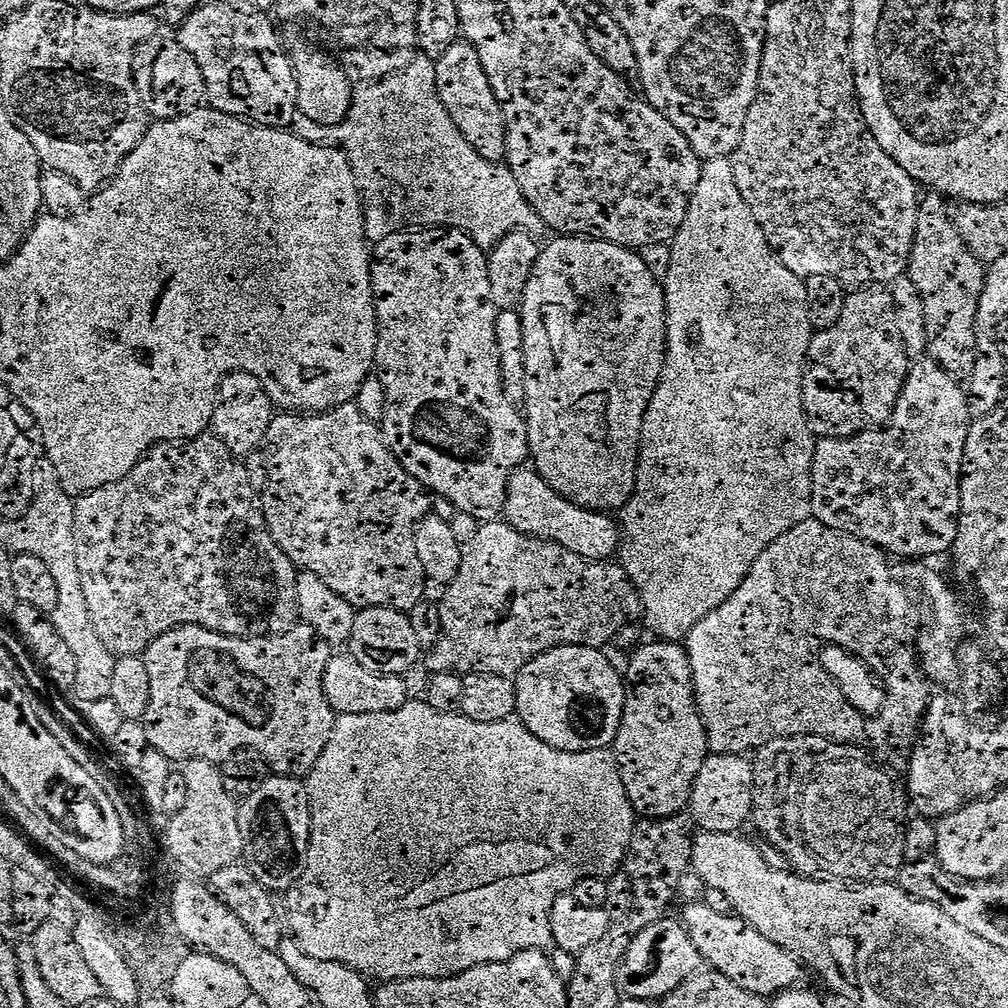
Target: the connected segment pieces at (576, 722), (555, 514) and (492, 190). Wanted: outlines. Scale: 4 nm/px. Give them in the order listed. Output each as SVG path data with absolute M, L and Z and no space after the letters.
M557 644L555 648L548 648L545 652L538 652L535 656L525 660L514 676L516 685L515 715L546 746L558 750L580 750L586 742L604 723L608 715L624 707L625 686L621 669L615 668L600 648L591 648L581 644Z
M524 466L519 469L518 484L519 480L520 520L518 519L518 527L521 532L524 532L528 536L537 536L543 540L554 542L558 546L570 550L570 554L578 554L582 558L611 561L613 557L617 555L622 533L619 523L617 523L609 513L595 512L593 508L583 508L574 502L570 502L566 498L562 498L562 494L555 492L555 490L541 478L539 472L533 470L531 467Z
M427 58L413 60L385 80L361 83L352 93L352 105L346 118L335 128L321 128L318 122L310 122L310 118L299 114L290 128L298 138L309 140L311 144L328 141L346 154L363 196L364 233L370 242L386 238L394 230L457 228L479 248L490 250L510 232L523 230L536 234L542 228L540 215L530 206L526 194L522 194L522 186L518 186L507 163L495 164L482 158L482 154L462 138L462 130L454 126L446 106L442 106L436 85L436 65Z

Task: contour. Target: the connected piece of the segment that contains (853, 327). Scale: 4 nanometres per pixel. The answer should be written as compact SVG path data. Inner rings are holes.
M860 286L849 291L844 298L842 306L842 316L829 328L821 328L815 333L808 347L808 356L804 359L804 377L802 378L802 402L804 403L804 413L808 419L808 426L811 435L816 438L854 436L857 432L862 432L877 426L887 424L888 419L894 414L894 406L904 389L904 383L908 377L910 367L910 351L903 344L901 331L898 330L898 314L894 314L894 298L891 291L884 286Z

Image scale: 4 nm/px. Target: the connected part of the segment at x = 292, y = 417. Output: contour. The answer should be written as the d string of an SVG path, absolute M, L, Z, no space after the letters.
M355 403L339 404L336 408L329 408L327 412L313 412L311 414L276 414L273 415L270 426L264 435L262 445L263 459L266 461L267 480L262 489L262 511L264 522L268 526L268 533L274 542L286 554L286 558L297 569L313 572L335 594L341 595L346 602L353 606L392 606L396 600L404 600L416 588L416 583L422 580L418 550L414 550L414 530L422 517L429 515L429 493L396 461L394 454L389 450L381 429L376 428L356 409Z

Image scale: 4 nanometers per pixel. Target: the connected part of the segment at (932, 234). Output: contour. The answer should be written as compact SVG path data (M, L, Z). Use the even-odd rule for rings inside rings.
M928 194L920 201L918 210L918 226L914 234L914 246L910 254L907 275L918 286L918 294L922 294L922 302L926 306L925 328L928 339L927 355L941 364L957 380L967 381L974 370L974 354L978 335L978 302L982 298L985 265L966 246L962 234L956 228L956 221L950 215L945 197L939 194Z

